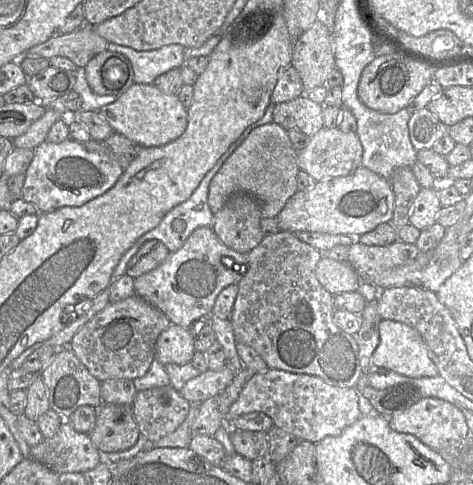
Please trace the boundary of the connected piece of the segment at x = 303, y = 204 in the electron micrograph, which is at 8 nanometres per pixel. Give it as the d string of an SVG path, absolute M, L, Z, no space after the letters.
M360 166L347 176L335 177L315 182L310 188L297 191L285 204L276 217L280 231L318 232L360 236L372 231L378 225L390 222L394 208L394 194L391 181L387 180L368 168Z

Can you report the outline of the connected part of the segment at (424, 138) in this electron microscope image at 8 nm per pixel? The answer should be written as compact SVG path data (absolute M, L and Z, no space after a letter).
M426 107L413 112L408 121L409 138L417 151L431 149L437 140L447 134L448 128Z

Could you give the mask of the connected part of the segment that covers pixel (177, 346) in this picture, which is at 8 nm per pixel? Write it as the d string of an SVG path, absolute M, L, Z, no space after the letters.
M175 324L163 331L156 342L156 359L163 366L190 363L195 352L190 330Z

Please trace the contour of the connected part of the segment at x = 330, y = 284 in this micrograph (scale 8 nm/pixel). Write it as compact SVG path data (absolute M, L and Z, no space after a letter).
M323 256L316 266L315 275L319 283L332 295L357 291L361 282L348 261L335 261Z

